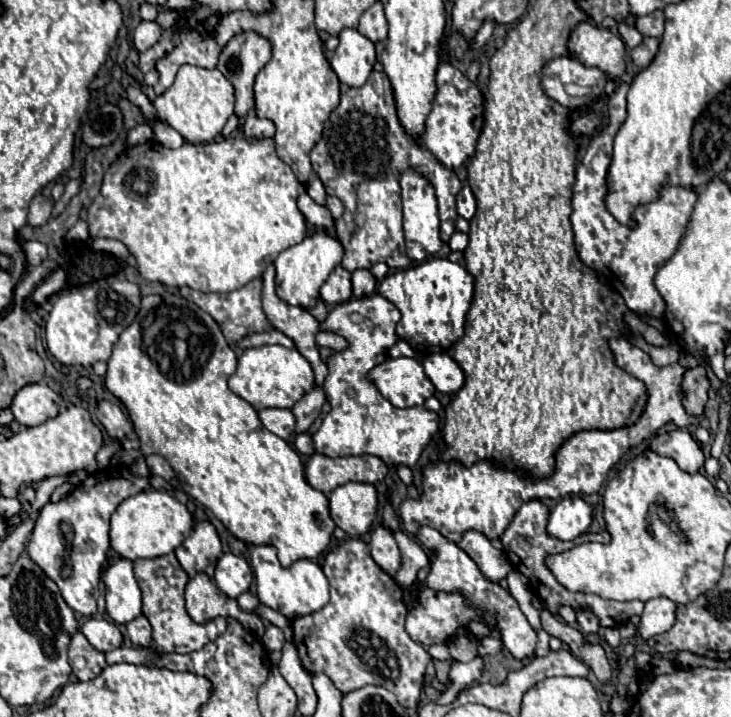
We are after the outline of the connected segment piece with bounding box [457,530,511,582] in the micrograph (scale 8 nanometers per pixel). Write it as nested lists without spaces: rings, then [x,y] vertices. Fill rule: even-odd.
[[[469,530],[461,542],[457,544],[461,550],[465,550],[473,560],[475,564],[479,566],[479,570],[489,578],[489,580],[495,580],[499,582],[501,578],[507,576],[507,572],[511,570],[511,564],[507,560],[507,554],[493,548],[489,538],[483,536],[481,532],[477,530]]]

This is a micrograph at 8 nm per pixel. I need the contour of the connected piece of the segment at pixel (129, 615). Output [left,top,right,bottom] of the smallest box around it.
[103,554,143,624]

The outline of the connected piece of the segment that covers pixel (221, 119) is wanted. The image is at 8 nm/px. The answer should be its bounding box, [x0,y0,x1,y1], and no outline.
[153,64,235,144]

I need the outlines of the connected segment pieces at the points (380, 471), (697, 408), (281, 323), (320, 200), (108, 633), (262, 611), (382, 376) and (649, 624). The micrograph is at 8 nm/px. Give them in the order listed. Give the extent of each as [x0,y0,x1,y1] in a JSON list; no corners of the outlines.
[[305,454,387,494],[683,366,709,416],[261,264,327,386],[307,176,327,206],[81,616,123,654],[257,604,293,642],[369,358,435,408],[637,596,677,638]]

